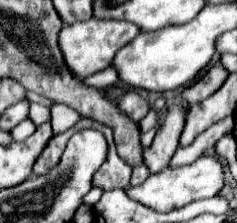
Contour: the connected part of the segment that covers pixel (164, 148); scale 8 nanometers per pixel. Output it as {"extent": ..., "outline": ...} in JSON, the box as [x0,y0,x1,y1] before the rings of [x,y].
{"extent":[143,104,187,174],"outline":[[[171,104],[169,106],[169,110],[165,114],[165,120],[157,130],[151,148],[147,148],[145,154],[143,154],[145,164],[149,166],[151,174],[161,172],[167,166],[169,158],[175,154],[175,150],[179,146],[179,136],[183,132],[185,116],[187,116],[185,112],[187,112],[187,108],[181,106],[181,104]]]}

